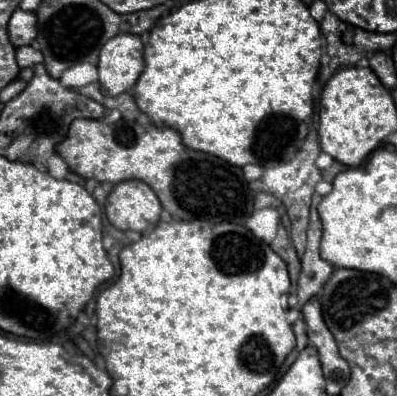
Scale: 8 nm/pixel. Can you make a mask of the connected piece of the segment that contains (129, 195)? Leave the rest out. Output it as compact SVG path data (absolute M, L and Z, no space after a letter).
M142 181L118 183L106 199L106 217L120 231L146 231L160 221L160 199Z

